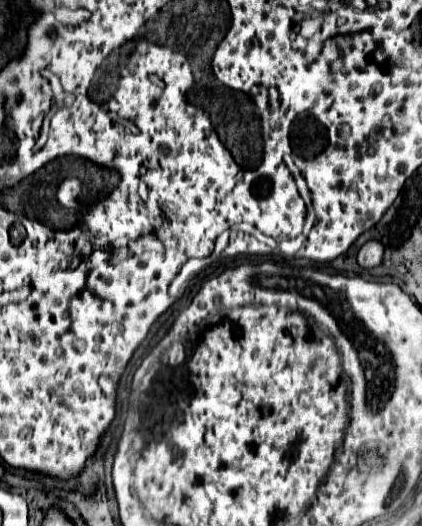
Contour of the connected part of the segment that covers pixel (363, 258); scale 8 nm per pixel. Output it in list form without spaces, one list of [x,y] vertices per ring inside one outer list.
[[[367,241],[367,243],[359,249],[357,263],[359,263],[363,269],[373,269],[373,267],[381,265],[383,255],[385,255],[385,247],[383,247],[381,241]]]

